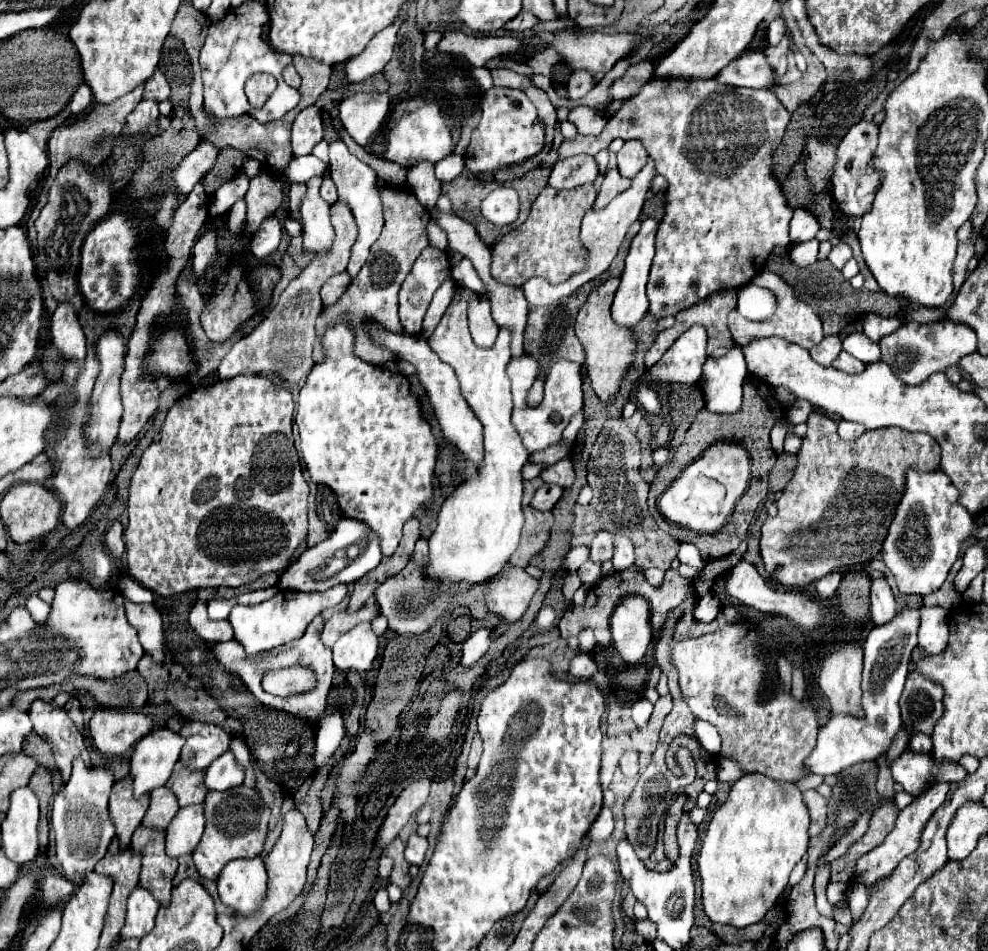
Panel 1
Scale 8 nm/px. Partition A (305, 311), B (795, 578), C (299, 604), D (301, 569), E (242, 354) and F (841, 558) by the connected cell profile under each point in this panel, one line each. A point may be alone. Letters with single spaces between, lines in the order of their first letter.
A E
B F
C
D

